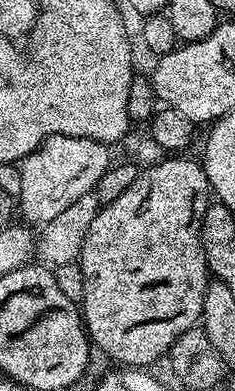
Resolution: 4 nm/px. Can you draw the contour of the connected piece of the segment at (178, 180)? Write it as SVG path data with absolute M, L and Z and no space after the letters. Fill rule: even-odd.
M165 156L162 162L157 162L154 166L149 166L140 171L137 179L126 191L122 192L114 202L104 203L100 207L94 220L91 221L90 228L87 230L86 239L83 240L79 265L83 272L83 284L85 285L85 298L79 303L79 309L83 315L85 329L91 339L92 345L97 346L109 358L121 362L125 368L149 368L156 358L164 359L168 355L171 344L187 328L198 325L201 321L203 312L203 296L206 288L209 287L211 275L209 267L205 264L205 250L201 246L201 221L205 218L205 210L211 201L211 187L202 163L192 162L189 156Z

